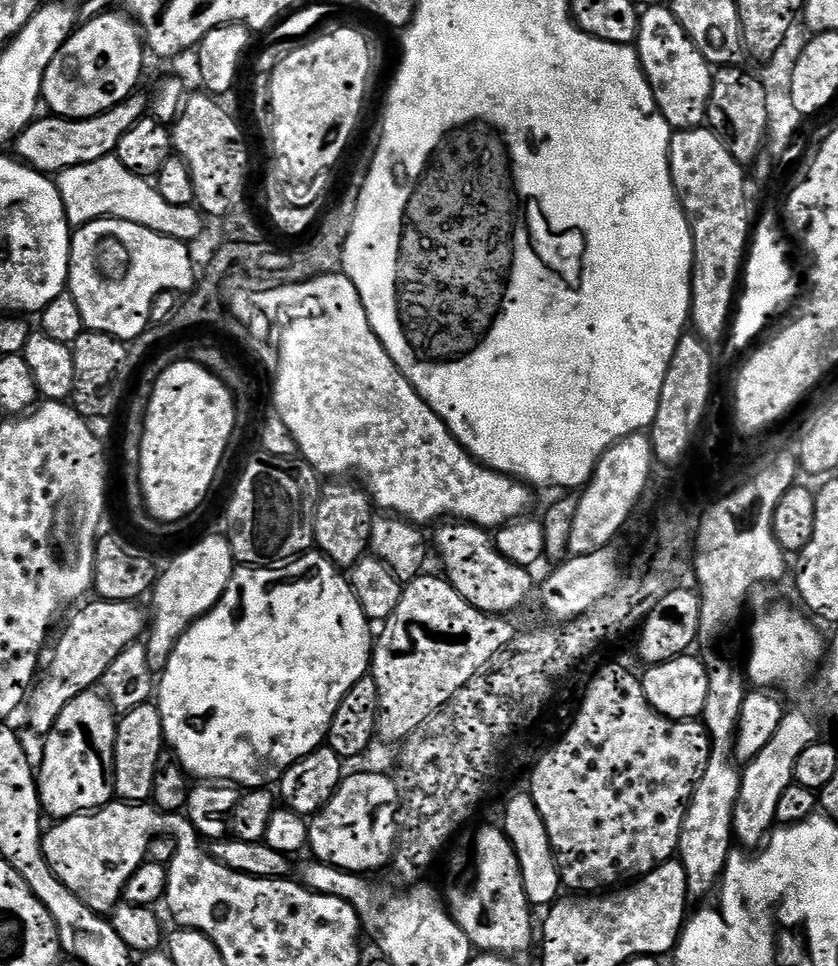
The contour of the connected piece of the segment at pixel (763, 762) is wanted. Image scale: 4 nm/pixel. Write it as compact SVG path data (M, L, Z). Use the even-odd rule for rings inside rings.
M804 708L785 711L782 722L778 722L778 730L774 730L774 738L758 750L754 759L743 765L740 774L740 790L738 802L734 806L734 822L732 830L737 841L745 844L745 849L756 850L767 841L776 824L778 802L782 794L794 783L794 765L806 746L817 743L821 739L820 724L812 712Z

